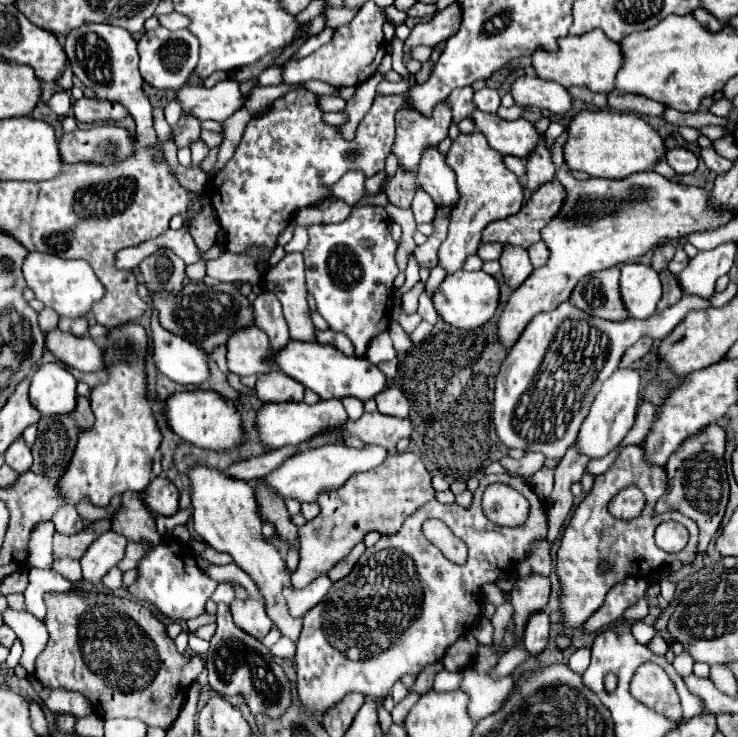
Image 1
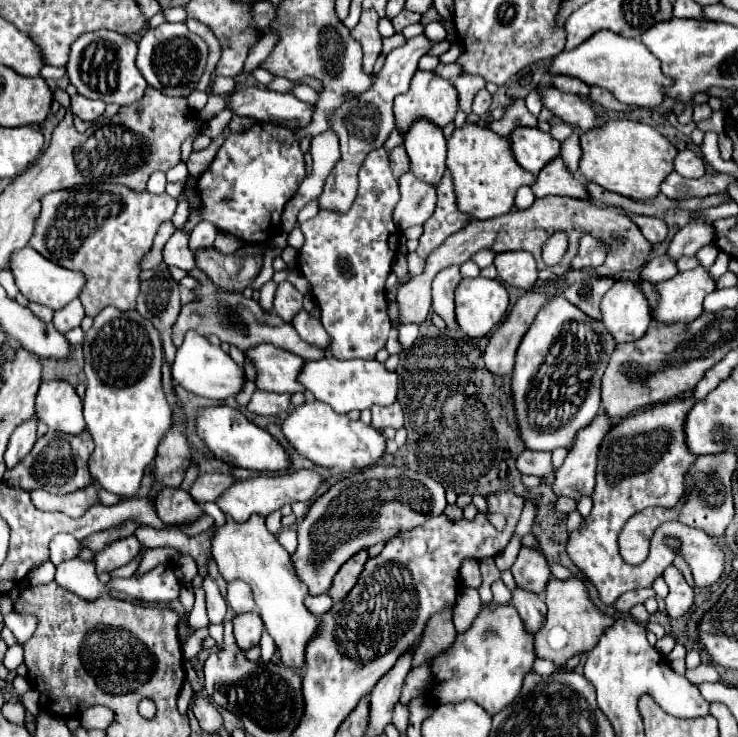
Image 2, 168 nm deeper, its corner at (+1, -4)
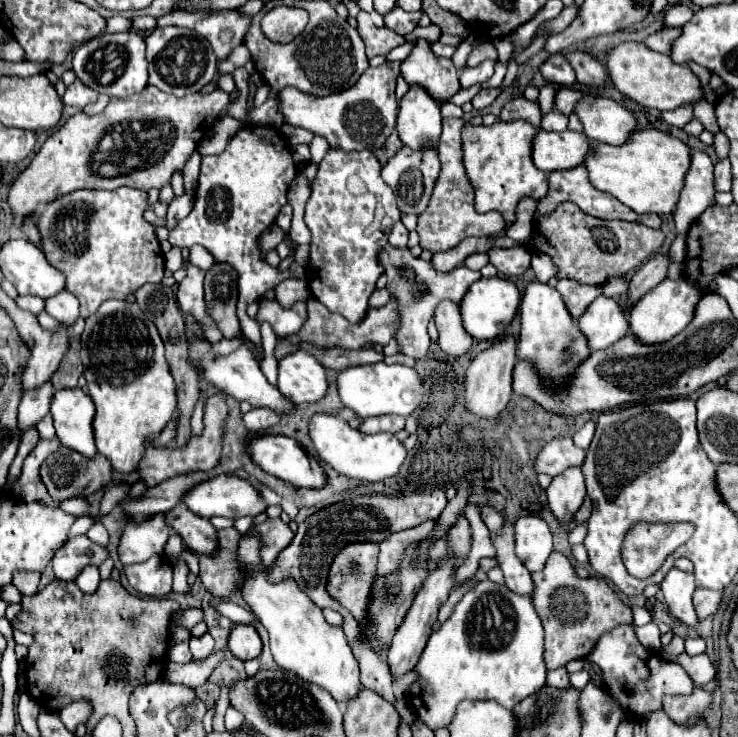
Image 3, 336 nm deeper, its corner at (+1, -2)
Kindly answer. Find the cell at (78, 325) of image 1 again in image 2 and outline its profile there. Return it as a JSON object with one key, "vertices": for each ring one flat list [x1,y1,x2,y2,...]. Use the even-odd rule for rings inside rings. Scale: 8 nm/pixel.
{"vertices":[[74,299,72,303,68,303,66,307,54,311,54,327,60,331,60,333,66,333,74,327,80,327,80,321,84,317,84,309,82,309,82,303,80,299]]}

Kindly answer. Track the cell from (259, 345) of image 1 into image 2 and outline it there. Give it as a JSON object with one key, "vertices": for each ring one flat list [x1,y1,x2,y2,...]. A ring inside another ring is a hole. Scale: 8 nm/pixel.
{"vertices":[[256,345,246,355,254,361,258,369,256,387,272,393,306,393,298,383,298,375,304,369,304,359,292,355,290,351,280,351,272,345]]}

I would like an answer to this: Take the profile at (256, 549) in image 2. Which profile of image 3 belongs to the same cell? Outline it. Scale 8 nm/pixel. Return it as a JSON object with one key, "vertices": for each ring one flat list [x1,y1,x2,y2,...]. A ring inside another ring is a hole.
{"vertices":[[258,515,252,521,252,527,246,535,240,537,236,561,240,565,240,593,248,607,260,617,260,623,270,633,270,649,278,667,296,673,308,683,316,683,324,687,336,701,346,701,358,695,360,677,358,677,358,661,348,647,346,635,342,627,332,627,326,623,322,609,292,581,286,577,284,581,272,583,266,573,274,569,274,565,262,567,262,541,254,535,254,529,266,521,266,515]]}

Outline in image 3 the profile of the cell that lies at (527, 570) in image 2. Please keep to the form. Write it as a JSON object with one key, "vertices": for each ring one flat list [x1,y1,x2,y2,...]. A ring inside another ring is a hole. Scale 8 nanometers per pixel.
{"vertices":[[530,515,516,521,516,555,524,567,534,573,544,569,552,553,552,533,544,519]]}

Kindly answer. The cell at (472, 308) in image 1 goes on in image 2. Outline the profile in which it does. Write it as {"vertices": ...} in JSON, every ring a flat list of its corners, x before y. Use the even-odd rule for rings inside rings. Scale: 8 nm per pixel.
{"vertices":[[462,279,456,289,456,321,468,337,486,337,506,315,508,291,500,279]]}

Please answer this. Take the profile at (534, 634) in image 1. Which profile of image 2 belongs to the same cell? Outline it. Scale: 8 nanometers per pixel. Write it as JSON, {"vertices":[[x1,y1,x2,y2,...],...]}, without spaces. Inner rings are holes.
{"vertices":[[516,587,514,593,512,593,510,603,516,607,516,611,524,619,524,623,528,623,528,631,538,631,544,625,546,603,544,603,544,599,540,595]]}

